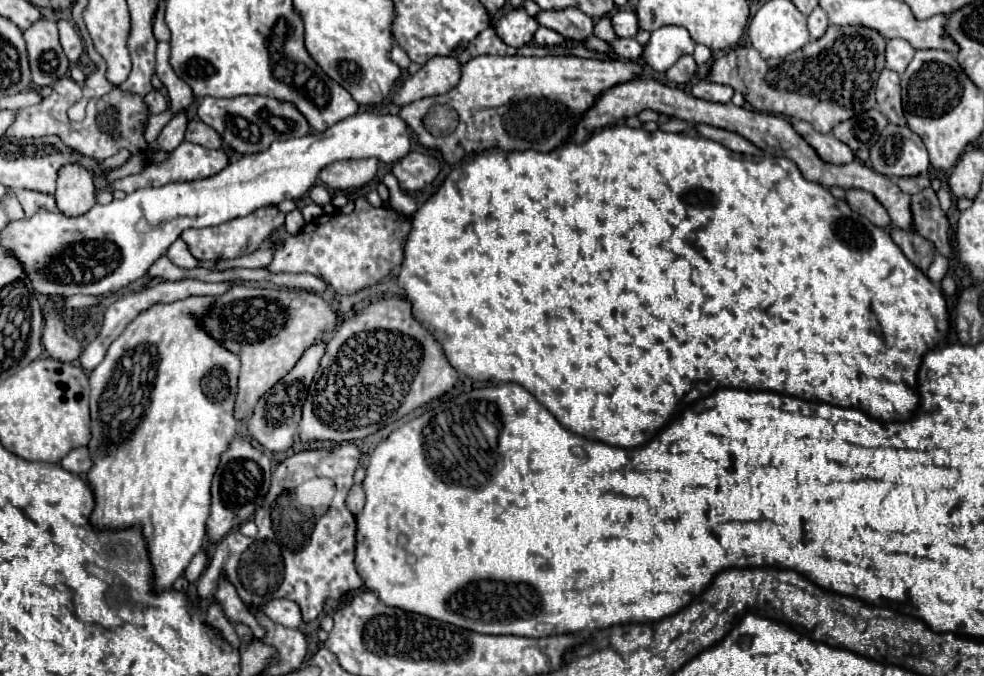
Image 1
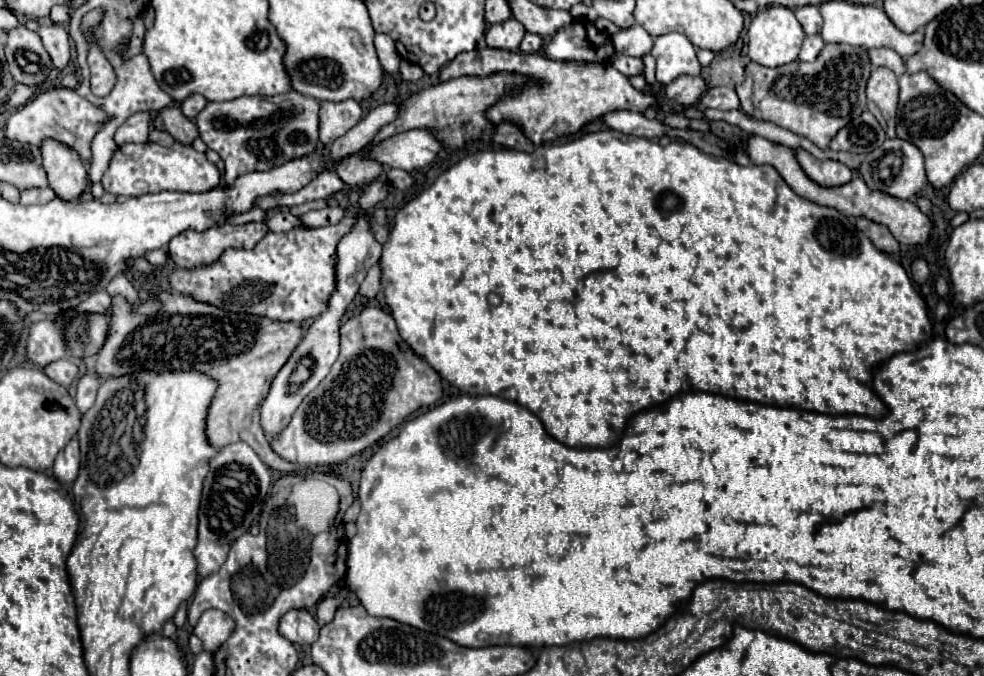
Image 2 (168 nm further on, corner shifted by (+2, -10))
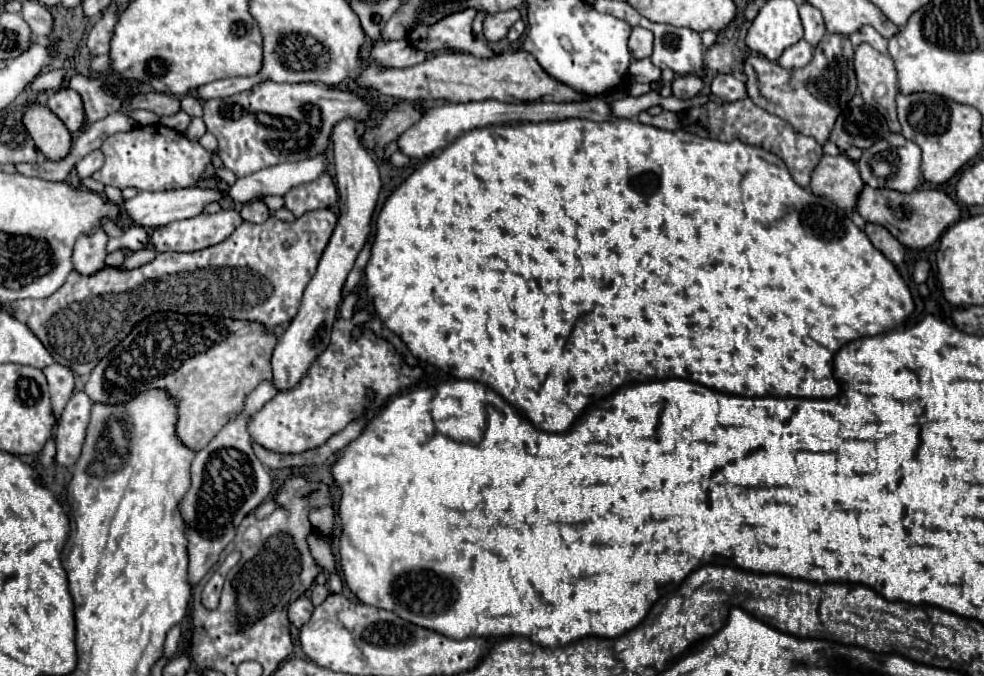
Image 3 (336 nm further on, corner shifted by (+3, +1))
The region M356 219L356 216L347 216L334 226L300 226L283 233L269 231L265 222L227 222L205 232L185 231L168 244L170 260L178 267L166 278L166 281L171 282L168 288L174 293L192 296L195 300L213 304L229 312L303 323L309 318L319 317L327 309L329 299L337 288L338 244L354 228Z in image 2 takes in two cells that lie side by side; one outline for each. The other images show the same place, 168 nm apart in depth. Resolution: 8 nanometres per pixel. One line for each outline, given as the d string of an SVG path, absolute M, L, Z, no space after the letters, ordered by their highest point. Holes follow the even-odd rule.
M347 216L334 226L300 226L283 233L270 231L251 250L229 248L210 266L175 269L166 278L166 281L171 282L168 288L174 293L192 296L195 300L213 304L229 312L243 312L271 320L303 323L309 318L319 317L327 309L329 299L337 288L338 244L354 228L356 219L356 216Z
M248 222L245 224L225 223L220 226L210 228L205 232L185 231L171 239L168 244L170 260L174 262L178 269L194 269L203 266L210 266L219 260L219 257L229 248L251 250L257 243L268 234L269 227L265 222Z

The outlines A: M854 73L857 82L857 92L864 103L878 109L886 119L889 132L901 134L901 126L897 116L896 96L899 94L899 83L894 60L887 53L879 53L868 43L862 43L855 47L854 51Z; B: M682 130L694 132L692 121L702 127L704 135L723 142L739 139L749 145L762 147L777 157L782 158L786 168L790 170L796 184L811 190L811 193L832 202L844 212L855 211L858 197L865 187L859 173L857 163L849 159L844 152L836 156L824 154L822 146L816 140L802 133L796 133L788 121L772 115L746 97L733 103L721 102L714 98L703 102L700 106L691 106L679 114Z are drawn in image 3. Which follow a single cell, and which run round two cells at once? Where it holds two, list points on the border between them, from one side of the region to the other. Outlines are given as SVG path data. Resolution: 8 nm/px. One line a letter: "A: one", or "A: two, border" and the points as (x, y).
A: one
B: two, border (825, 154), (813, 169), (808, 188)

